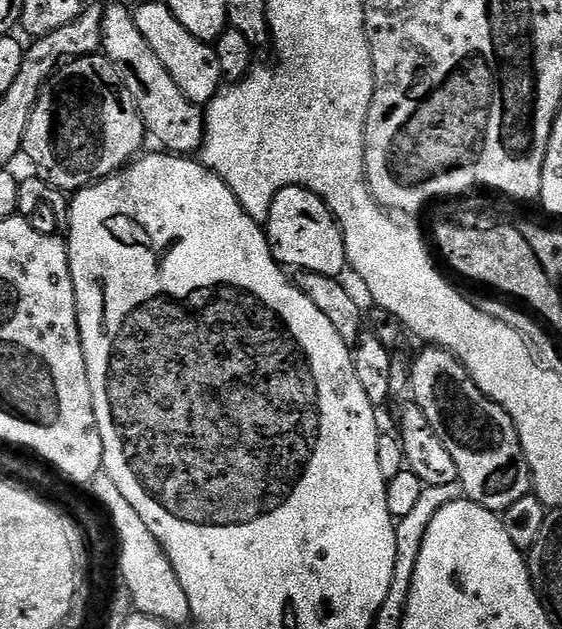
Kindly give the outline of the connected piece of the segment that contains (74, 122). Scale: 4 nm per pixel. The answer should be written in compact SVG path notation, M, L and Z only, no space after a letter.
M94 54L66 59L48 73L31 116L27 118L21 147L24 159L29 159L41 171L38 172L40 179L53 186L58 184L61 188L76 190L110 175L118 166L124 165L130 157L142 151L140 148L144 146L145 140L147 141L145 123L127 86L123 86L112 62L105 59L104 55Z

